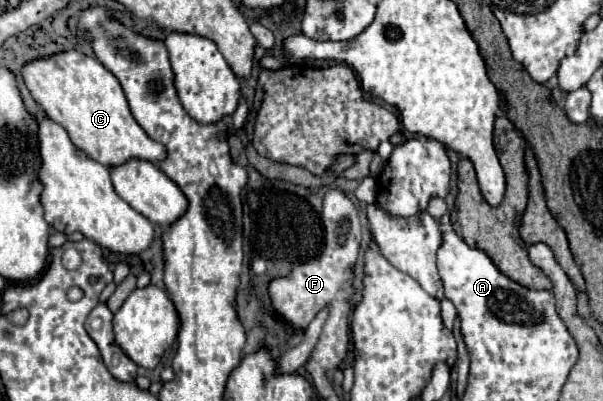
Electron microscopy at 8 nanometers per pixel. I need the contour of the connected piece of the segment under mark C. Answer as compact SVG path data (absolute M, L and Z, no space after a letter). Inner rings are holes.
M75 49L33 59L21 67L23 81L41 109L63 125L81 151L103 165L119 165L131 157L151 163L165 157L165 147L147 137L129 111L125 93L117 77L97 59L85 57Z

